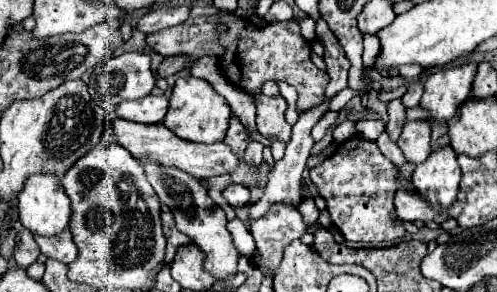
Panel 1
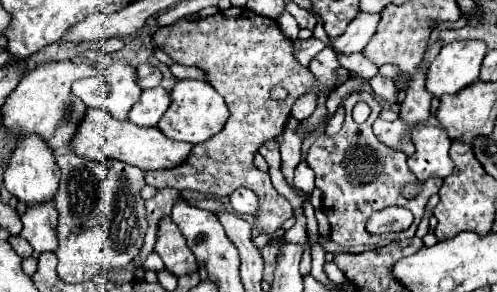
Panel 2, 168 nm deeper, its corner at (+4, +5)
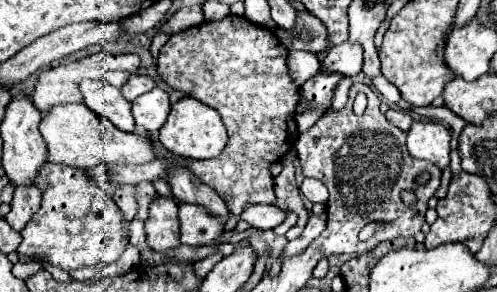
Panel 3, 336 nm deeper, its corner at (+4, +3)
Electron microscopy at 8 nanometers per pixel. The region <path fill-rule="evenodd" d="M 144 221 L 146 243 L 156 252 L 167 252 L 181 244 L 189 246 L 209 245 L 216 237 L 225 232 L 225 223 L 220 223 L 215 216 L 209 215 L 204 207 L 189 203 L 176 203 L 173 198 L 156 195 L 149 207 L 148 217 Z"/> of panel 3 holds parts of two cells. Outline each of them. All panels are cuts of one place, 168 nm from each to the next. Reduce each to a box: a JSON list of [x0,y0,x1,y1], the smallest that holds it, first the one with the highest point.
[[143,195,181,253],[178,203,225,247]]

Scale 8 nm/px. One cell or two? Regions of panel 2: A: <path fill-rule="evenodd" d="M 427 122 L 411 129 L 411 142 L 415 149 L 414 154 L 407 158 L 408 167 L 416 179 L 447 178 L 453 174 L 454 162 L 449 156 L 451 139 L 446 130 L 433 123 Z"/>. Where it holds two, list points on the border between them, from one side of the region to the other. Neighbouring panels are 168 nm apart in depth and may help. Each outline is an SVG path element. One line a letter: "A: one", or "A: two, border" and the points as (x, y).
A: one

